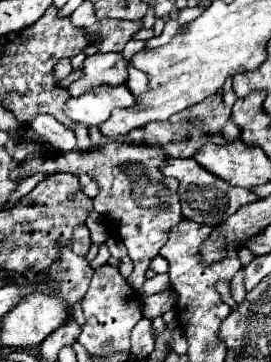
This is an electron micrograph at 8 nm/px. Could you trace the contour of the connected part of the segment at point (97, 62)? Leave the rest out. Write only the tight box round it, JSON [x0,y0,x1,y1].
[70,54,128,96]

